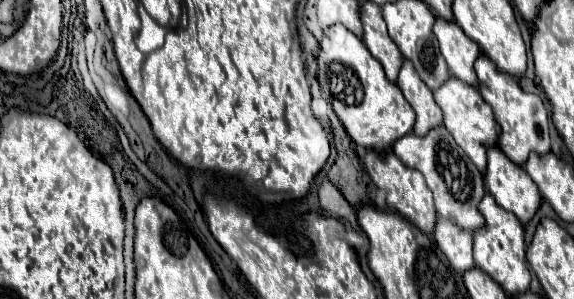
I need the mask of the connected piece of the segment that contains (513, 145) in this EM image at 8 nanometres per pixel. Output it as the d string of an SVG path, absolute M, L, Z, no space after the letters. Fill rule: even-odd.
M480 55L476 61L476 75L478 75L478 91L484 97L484 101L492 107L496 123L500 125L498 135L498 147L508 155L510 161L516 165L524 165L528 155L532 151L548 153L550 151L550 135L548 135L548 113L538 95L522 91L516 77L500 71L494 67L486 55Z

